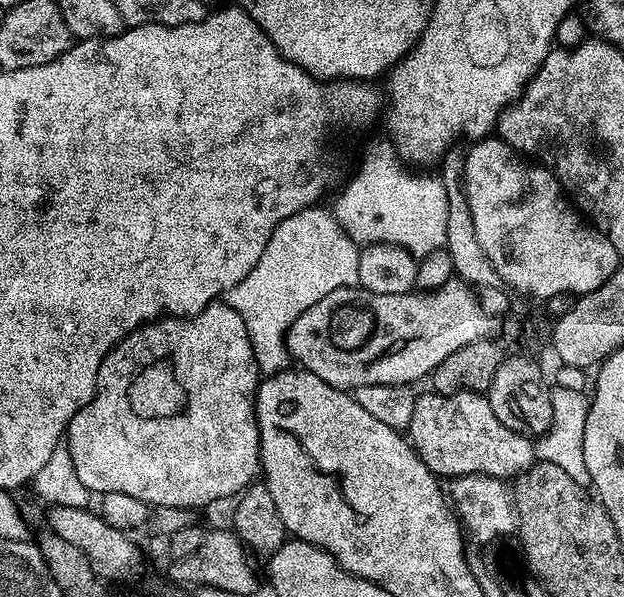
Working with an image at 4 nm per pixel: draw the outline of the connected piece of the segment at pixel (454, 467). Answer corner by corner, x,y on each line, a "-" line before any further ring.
427,393
417,397
406,437
430,473
444,480
461,478
467,474
485,474
491,478
512,480
537,461
533,439
508,430
506,424
494,416
494,408
490,408
484,394

